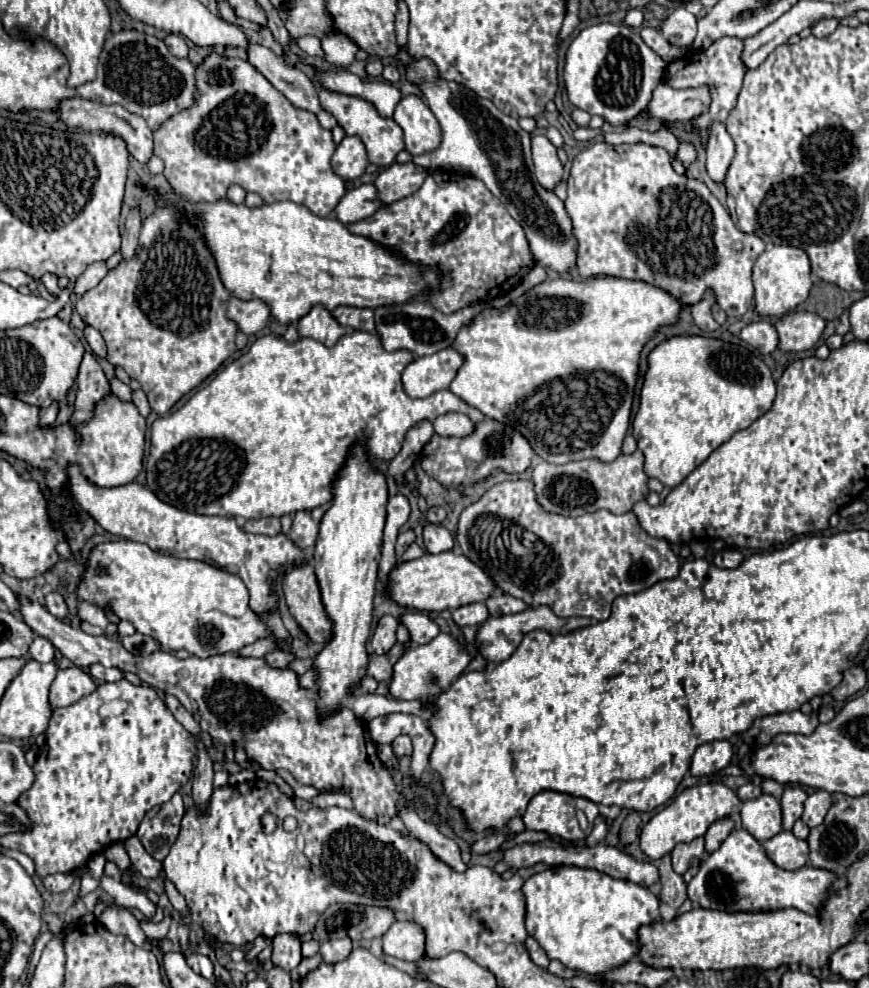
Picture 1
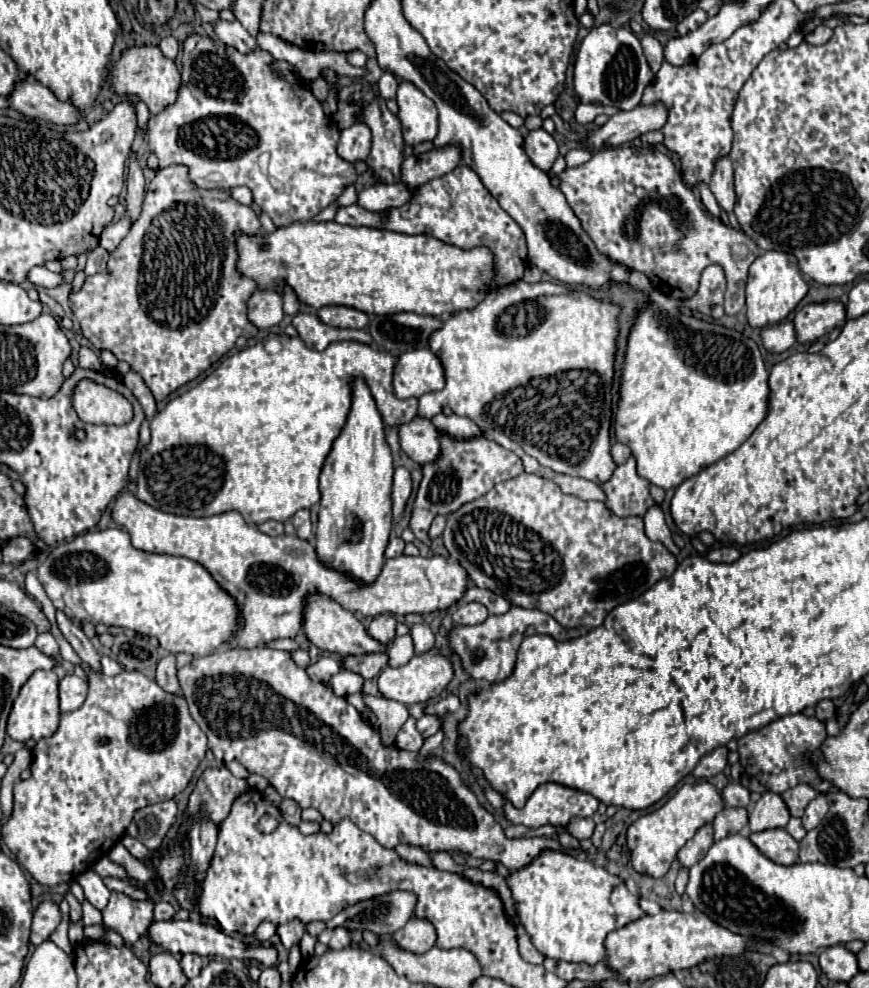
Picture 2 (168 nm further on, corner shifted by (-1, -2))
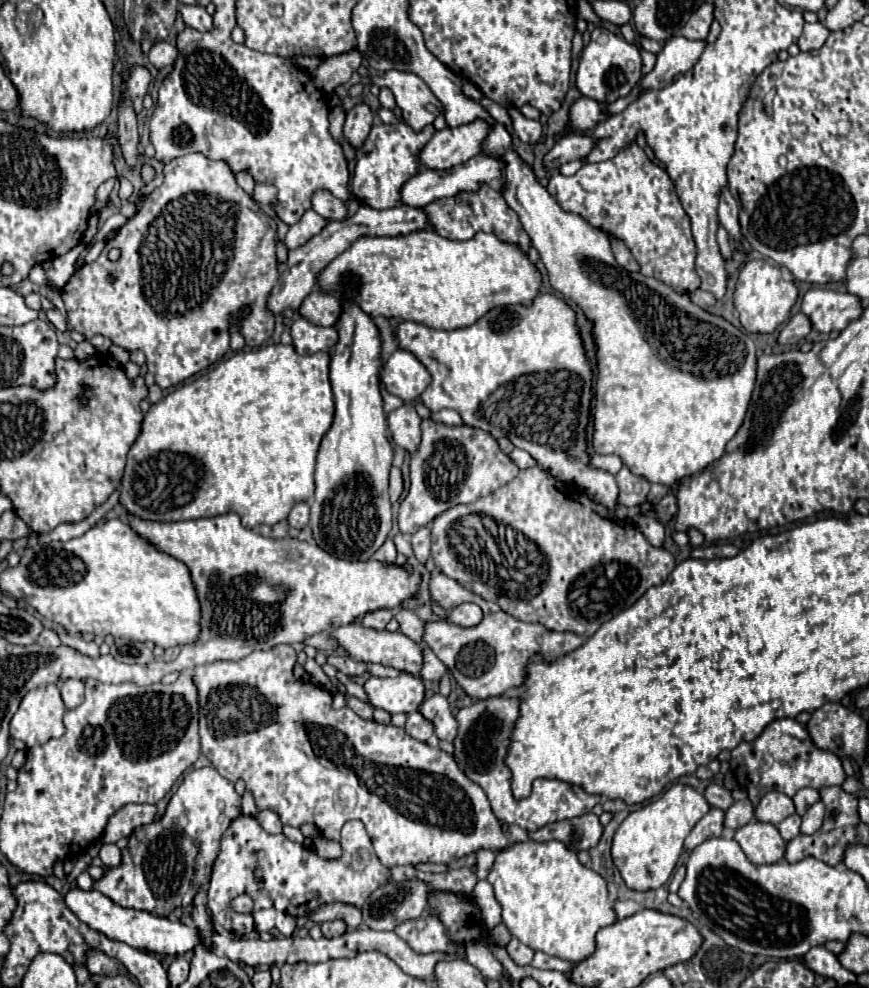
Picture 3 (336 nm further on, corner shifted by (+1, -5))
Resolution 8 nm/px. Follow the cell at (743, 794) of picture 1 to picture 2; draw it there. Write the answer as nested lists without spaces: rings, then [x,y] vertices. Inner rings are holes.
[[[730,782],[724,790],[722,790],[722,798],[726,806],[748,806],[750,804],[750,792],[738,784],[738,782]]]

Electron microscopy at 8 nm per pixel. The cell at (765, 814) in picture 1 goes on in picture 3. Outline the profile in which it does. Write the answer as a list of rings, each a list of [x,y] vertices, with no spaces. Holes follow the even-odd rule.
[[[776,791],[774,793],[766,793],[760,799],[760,803],[758,803],[756,811],[754,811],[754,815],[756,815],[758,821],[772,823],[772,825],[782,823],[792,813],[794,813],[792,799],[788,795],[784,795],[784,793],[776,793]]]

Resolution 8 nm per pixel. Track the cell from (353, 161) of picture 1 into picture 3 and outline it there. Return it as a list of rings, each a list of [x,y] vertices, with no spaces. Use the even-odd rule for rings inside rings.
[[[356,105],[346,113],[346,123],[344,123],[344,139],[348,145],[354,149],[360,149],[364,145],[364,139],[368,137],[368,131],[374,125],[374,113],[370,111],[368,105]]]

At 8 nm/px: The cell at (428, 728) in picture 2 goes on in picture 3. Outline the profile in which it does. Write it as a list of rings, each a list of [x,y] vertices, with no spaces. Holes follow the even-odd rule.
[[[442,695],[428,697],[422,703],[420,713],[424,715],[424,719],[428,719],[434,725],[434,733],[440,741],[454,741],[456,731],[458,731],[458,723],[450,711],[446,697],[442,697]]]

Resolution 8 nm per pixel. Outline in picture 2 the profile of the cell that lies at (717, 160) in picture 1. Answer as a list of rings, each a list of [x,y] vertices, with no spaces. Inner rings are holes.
[[[724,156],[722,160],[718,160],[718,164],[714,168],[714,176],[710,180],[710,190],[716,196],[716,200],[724,212],[732,212],[734,202],[736,202],[732,174],[734,174],[732,162],[728,156]]]

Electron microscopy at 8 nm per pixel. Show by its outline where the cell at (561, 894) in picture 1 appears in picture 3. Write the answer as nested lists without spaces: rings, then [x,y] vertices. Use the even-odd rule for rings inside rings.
[[[552,839],[546,843],[524,841],[514,843],[512,847],[500,851],[496,855],[494,867],[488,873],[488,881],[494,887],[496,899],[502,905],[502,921],[510,929],[514,937],[518,937],[524,945],[534,951],[544,951],[546,955],[580,963],[592,951],[596,951],[596,933],[598,929],[612,925],[618,921],[614,911],[614,899],[608,895],[608,883],[590,867],[584,867],[574,851],[568,851],[564,843]]]

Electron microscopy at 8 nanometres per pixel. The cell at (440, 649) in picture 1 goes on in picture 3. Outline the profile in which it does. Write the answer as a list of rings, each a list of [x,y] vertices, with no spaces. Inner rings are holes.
[[[400,673],[398,677],[390,679],[390,677],[370,677],[364,685],[368,699],[374,707],[382,707],[388,713],[412,713],[420,707],[420,703],[426,697],[426,687],[424,681],[420,677],[414,677],[410,673]]]

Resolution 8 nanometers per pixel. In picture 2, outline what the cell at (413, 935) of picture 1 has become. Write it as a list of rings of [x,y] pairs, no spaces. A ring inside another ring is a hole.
[[[412,916],[406,922],[406,926],[392,936],[400,948],[406,948],[408,952],[418,952],[418,954],[428,952],[436,944],[436,930],[432,922],[416,916]]]

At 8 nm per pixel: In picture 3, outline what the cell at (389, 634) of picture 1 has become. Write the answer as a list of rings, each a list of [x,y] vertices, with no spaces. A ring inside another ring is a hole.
[[[378,609],[378,611],[374,611],[374,613],[364,615],[364,617],[362,617],[362,625],[364,625],[364,627],[372,627],[372,629],[376,629],[376,631],[384,631],[386,625],[388,625],[388,621],[390,621],[392,617],[394,617],[392,611],[388,611],[388,609]]]

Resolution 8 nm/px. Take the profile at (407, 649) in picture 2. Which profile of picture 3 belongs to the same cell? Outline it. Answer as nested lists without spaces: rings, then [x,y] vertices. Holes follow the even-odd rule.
[[[370,663],[368,669],[370,669],[368,673],[370,675],[376,675],[376,677],[396,677],[396,675],[400,675],[398,669],[388,667],[388,665],[378,665],[378,663]]]

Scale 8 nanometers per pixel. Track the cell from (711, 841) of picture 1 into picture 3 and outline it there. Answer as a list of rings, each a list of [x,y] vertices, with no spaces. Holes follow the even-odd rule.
[[[748,799],[744,801],[736,801],[728,811],[726,811],[726,819],[724,819],[724,827],[726,829],[740,829],[746,823],[750,823],[754,819],[754,809],[752,803]]]

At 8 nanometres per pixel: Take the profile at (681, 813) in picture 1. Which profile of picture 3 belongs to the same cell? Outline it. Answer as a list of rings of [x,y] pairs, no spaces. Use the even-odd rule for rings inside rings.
[[[676,783],[654,803],[630,813],[618,827],[612,841],[612,859],[620,869],[624,883],[636,891],[662,887],[682,853],[682,845],[692,827],[710,811],[708,801],[694,787]]]

